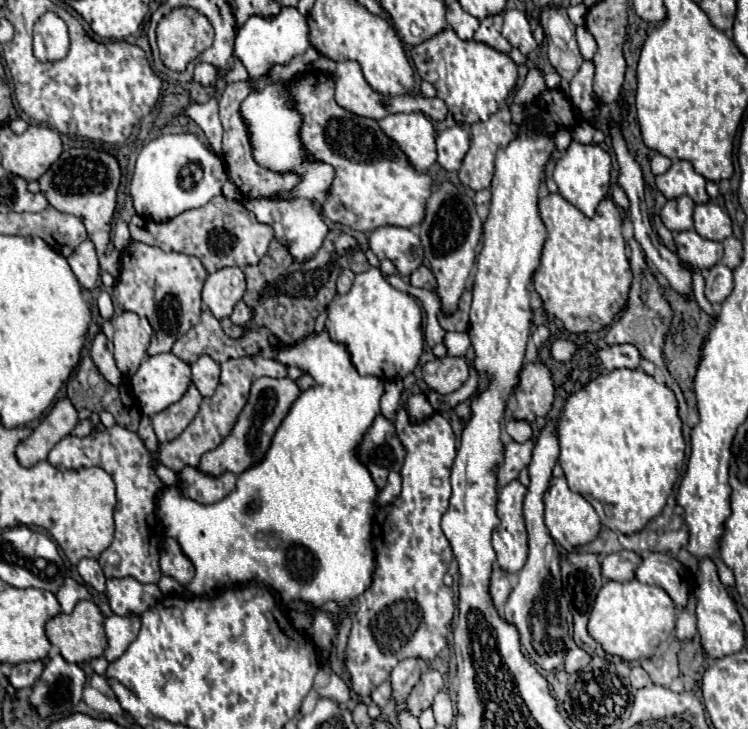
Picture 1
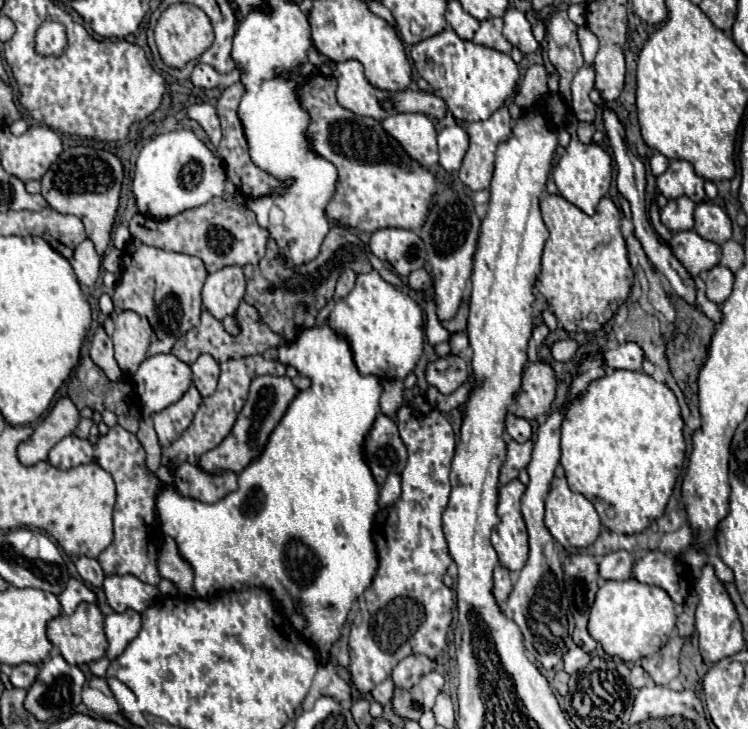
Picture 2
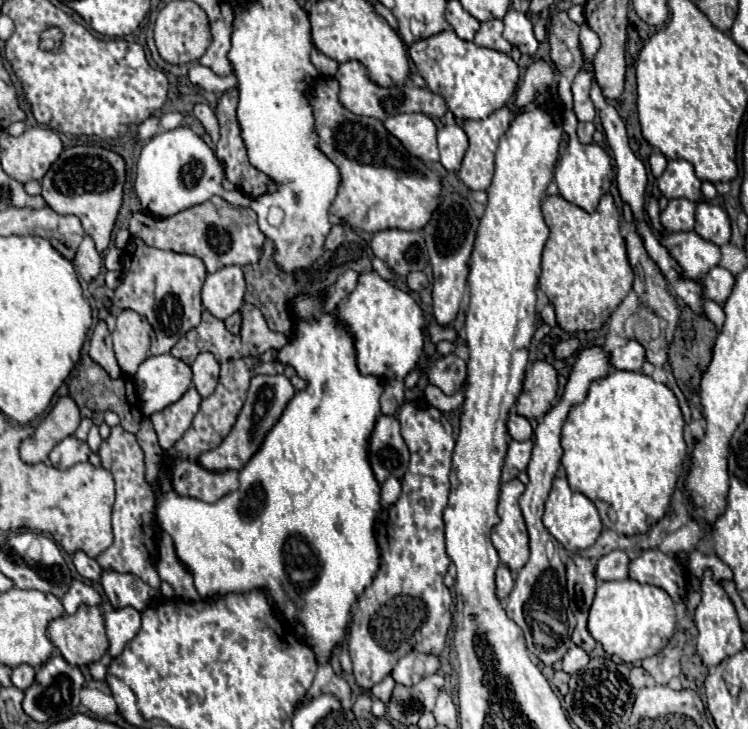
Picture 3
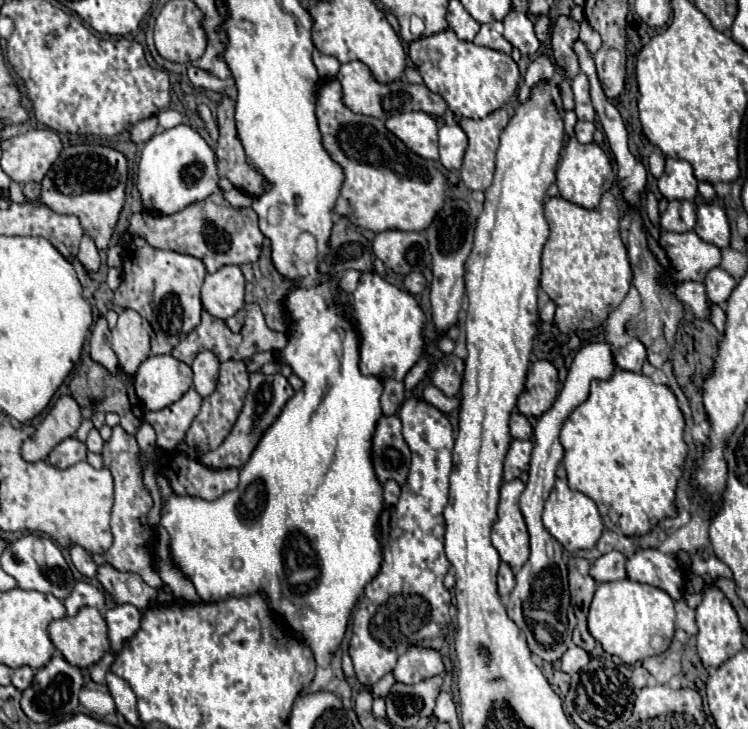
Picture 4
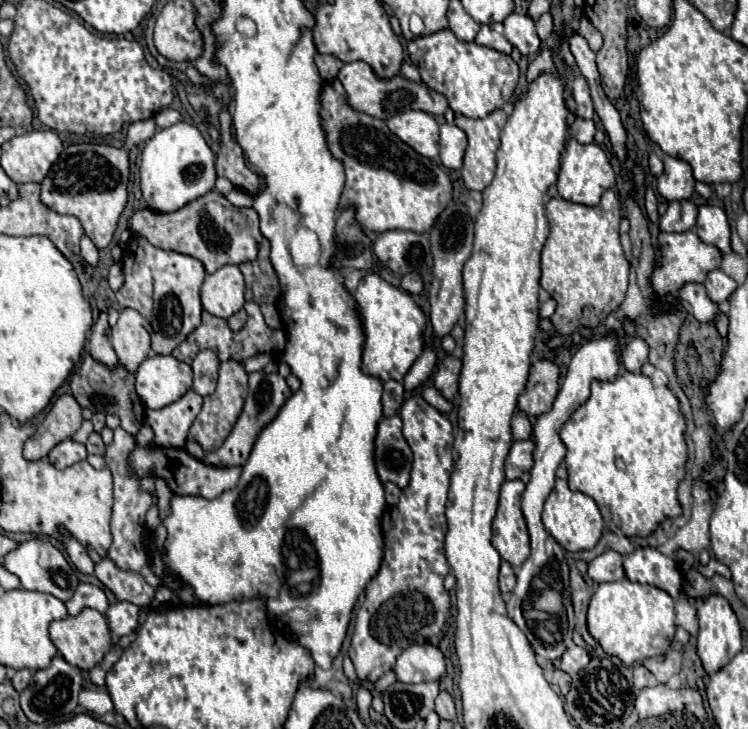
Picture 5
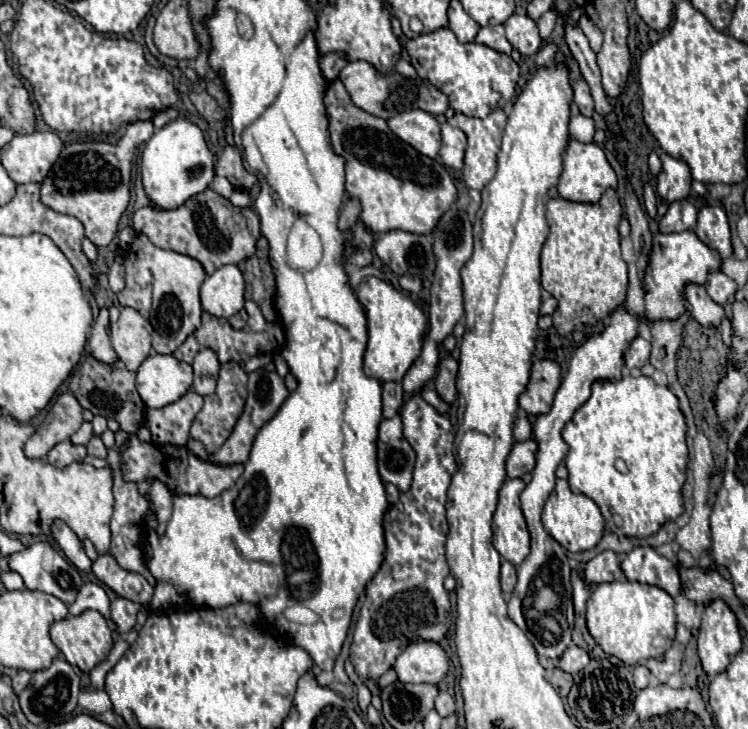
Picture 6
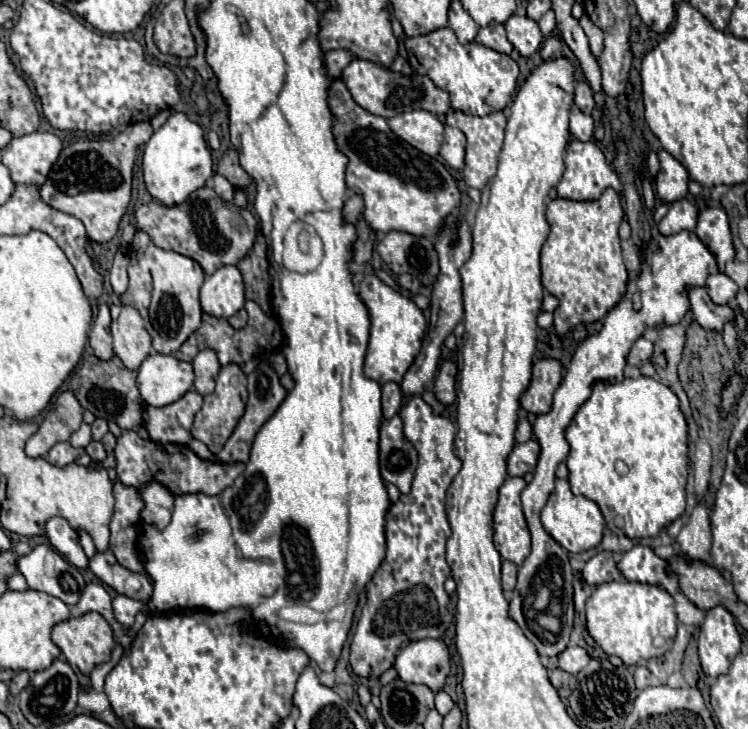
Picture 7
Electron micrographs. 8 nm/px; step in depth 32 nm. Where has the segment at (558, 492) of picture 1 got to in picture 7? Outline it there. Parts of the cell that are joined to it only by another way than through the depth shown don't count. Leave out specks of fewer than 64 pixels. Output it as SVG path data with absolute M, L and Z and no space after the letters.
M556 480L556 488L542 508L542 526L568 552L586 552L600 544L604 534L604 516L596 502L584 496L574 496L568 480Z

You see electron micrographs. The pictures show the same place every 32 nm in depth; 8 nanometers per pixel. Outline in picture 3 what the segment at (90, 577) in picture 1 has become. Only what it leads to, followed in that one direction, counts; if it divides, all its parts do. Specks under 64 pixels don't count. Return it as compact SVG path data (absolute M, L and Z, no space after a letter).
M76 550L76 552L72 554L72 562L74 562L74 566L76 566L76 570L78 570L80 576L84 576L84 578L88 578L88 580L100 580L102 568L100 568L98 562L96 562L94 558L90 558L86 552Z

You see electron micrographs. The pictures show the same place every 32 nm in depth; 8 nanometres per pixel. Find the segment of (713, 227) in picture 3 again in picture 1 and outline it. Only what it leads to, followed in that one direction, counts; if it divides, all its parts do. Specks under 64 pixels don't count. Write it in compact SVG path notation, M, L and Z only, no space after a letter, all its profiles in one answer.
M698 204L694 208L694 230L708 240L724 242L732 236L730 216L718 204Z

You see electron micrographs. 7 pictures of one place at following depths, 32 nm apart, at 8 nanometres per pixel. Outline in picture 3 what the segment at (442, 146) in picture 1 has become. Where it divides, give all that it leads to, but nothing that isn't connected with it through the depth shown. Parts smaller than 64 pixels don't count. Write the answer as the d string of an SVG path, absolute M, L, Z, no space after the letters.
M458 124L444 126L438 132L438 148L440 148L440 164L446 170L458 170L464 152L468 148L468 136Z

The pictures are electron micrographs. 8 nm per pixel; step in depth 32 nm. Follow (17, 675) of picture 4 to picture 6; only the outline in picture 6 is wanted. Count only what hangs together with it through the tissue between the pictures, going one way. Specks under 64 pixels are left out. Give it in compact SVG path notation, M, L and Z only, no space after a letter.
M20 670L20 672L16 672L14 674L14 678L12 678L12 690L16 692L16 694L20 694L26 686L28 686L28 682L30 682L30 672L26 672L26 670Z

